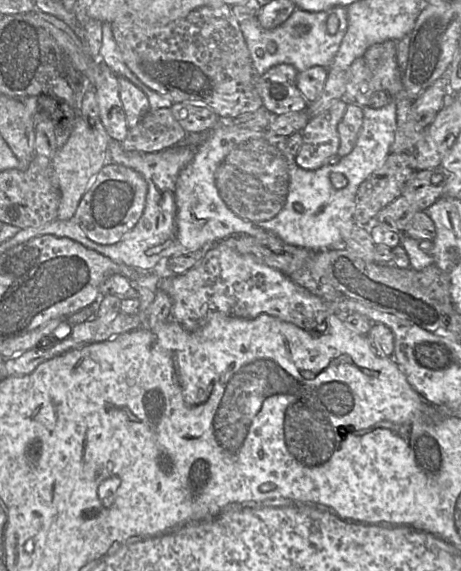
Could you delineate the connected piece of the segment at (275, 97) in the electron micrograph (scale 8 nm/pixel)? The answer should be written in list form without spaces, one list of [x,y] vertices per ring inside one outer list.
[[[282,63],[257,75],[256,90],[272,116],[307,110],[310,103],[297,86],[298,74],[293,65]]]

